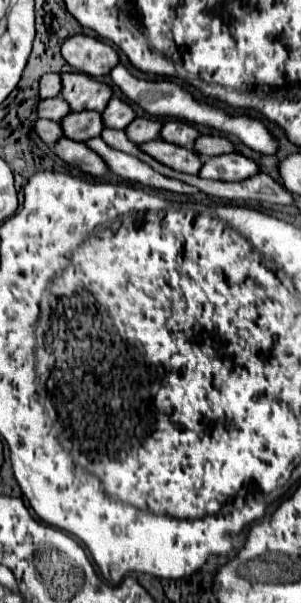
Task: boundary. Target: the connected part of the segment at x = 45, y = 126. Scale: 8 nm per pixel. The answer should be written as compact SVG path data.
M36 119L34 131L36 131L36 135L38 135L44 143L48 143L48 145L54 145L54 141L58 141L58 139L62 137L60 125L54 123L54 121L46 121L46 119Z

